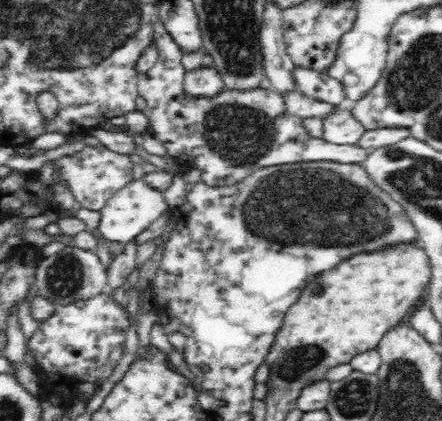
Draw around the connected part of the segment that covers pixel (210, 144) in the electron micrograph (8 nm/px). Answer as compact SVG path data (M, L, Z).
M162 19L154 26L153 46L157 51L156 63L145 74L139 75L137 87L139 96L146 101L144 115L168 154L182 164L192 164L193 168L199 169L206 185L236 183L256 166L312 161L358 164L368 158L370 149L363 146L336 144L323 136L312 136L300 117L285 110L280 93L262 88L244 92L223 90L214 97L198 97L184 102L183 54L165 29Z

